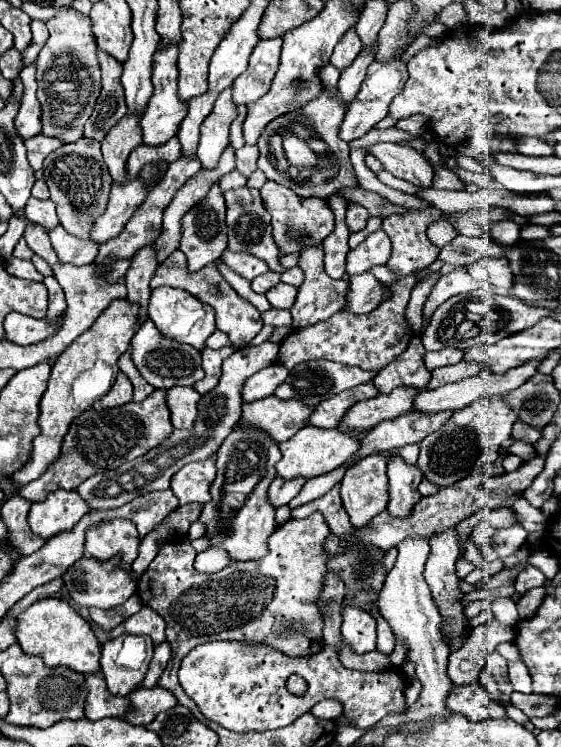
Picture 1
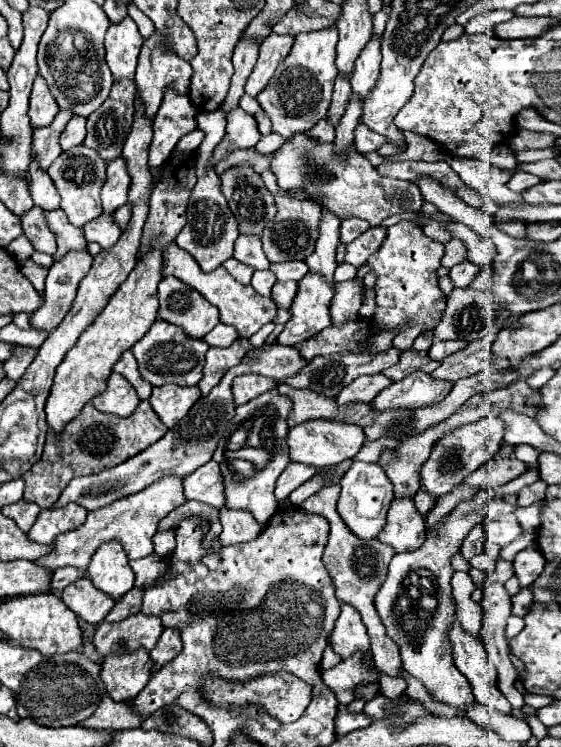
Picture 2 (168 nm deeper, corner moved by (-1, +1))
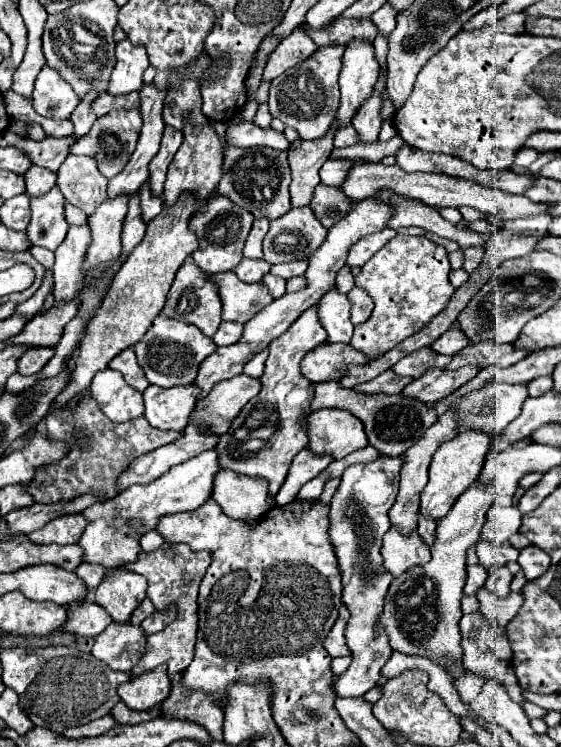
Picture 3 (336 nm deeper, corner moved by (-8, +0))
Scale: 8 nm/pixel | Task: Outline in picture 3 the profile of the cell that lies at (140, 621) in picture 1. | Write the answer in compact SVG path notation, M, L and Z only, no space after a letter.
M110 623L98 637L92 647L92 655L112 669L128 673L144 655L146 635L140 627L134 625L116 625Z

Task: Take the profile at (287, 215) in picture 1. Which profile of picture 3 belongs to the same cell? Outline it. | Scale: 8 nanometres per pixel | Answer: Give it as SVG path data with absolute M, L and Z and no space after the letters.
M310 207L290 209L284 217L278 217L276 221L270 221L270 231L264 237L264 259L268 263L290 263L298 259L310 259L312 253L324 243L324 227L314 217Z

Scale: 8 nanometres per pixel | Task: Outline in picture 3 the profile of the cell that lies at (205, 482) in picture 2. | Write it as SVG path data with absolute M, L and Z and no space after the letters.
M222 469L216 475L212 499L222 507L230 519L254 521L274 507L268 493L268 481L260 477L238 475L236 471Z

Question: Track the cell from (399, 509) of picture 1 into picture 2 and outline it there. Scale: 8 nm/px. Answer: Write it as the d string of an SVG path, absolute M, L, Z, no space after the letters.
M395 498L387 514L387 524L377 538L385 544L391 544L395 552L405 552L409 548L421 548L425 536L425 522L417 512L413 498Z

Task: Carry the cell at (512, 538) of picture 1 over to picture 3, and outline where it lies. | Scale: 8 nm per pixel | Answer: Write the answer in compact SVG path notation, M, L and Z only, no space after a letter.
M494 503L490 507L492 511L492 525L484 525L484 539L490 541L490 543L496 543L496 541L508 541L510 535L518 533L518 527L520 527L520 511L516 507L500 507L498 503Z

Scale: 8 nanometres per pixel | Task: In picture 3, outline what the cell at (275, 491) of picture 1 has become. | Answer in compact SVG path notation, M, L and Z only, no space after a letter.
M302 449L292 465L290 465L290 471L288 471L288 477L282 485L282 489L278 491L278 495L274 497L276 499L276 505L282 507L286 503L292 503L300 491L300 487L304 483L308 483L310 479L318 477L332 461L332 455L316 455L312 453L310 449Z

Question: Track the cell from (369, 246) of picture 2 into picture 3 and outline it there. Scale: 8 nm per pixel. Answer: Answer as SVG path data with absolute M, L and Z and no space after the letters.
M382 229L380 233L372 233L368 237L362 237L360 241L356 241L350 249L348 249L348 257L346 257L346 265L348 267L362 267L378 249L382 249L388 239L392 239L396 235L394 229Z

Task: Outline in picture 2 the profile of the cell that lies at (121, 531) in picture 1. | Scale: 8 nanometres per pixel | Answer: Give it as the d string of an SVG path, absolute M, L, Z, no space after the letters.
M109 540L97 548L87 574L99 590L107 592L115 600L135 586L135 572L129 566L129 558L121 542L117 540Z

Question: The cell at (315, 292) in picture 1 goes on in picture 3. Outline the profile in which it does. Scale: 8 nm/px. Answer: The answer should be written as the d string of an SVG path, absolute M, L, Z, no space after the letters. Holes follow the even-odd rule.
M310 307L304 311L294 325L278 339L274 339L268 345L268 359L266 359L266 369L260 377L262 389L256 399L248 401L240 415L232 421L232 429L220 437L216 449L220 451L220 465L250 477L264 477L270 481L270 493L272 497L278 493L282 487L288 467L298 451L302 451L308 445L308 435L306 435L306 419L312 413L310 411L310 401L312 401L312 381L308 381L302 371L300 371L300 361L304 355L318 345L326 341L326 333L322 325L316 321L316 307ZM250 437L260 437L264 439L264 447L260 451L254 451L246 457L240 457L240 443L244 443Z

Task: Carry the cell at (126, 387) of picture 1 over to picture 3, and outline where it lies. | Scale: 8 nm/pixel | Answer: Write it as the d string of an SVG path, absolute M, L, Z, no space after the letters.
M104 369L94 375L90 395L112 423L124 423L144 415L142 393L132 389L120 371Z

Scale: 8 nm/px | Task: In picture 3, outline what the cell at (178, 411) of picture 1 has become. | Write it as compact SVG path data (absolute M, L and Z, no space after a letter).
M194 383L176 385L170 389L148 385L142 395L146 403L144 417L152 427L184 431L188 425L188 413L192 413L192 405L196 405L200 389L196 389Z

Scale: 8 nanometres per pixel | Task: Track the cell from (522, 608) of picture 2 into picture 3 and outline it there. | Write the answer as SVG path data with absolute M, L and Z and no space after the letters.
M484 587L478 591L476 599L480 601L480 607L478 607L480 615L484 615L486 621L490 625L494 625L496 629L500 629L500 627L504 629L524 602L522 593L511 592L506 599L500 599L500 597L488 593Z

